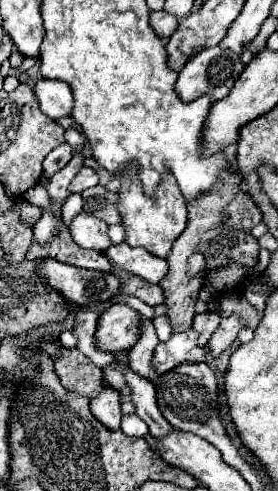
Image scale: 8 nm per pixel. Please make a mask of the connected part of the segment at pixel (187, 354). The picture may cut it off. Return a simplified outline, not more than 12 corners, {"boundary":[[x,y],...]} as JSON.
{"boundary":[[190,328],[160,342],[152,368],[164,374],[182,362],[202,362],[198,332]]}

